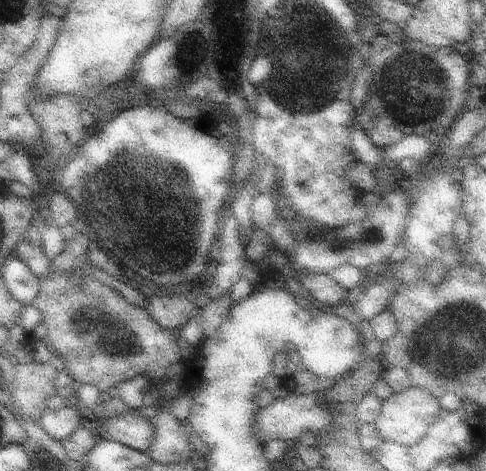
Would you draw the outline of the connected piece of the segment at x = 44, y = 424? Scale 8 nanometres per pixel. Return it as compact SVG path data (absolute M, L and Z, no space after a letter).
M53 404L47 406L47 410L41 416L41 428L57 442L67 440L85 420L79 416L77 408L69 408L67 404Z

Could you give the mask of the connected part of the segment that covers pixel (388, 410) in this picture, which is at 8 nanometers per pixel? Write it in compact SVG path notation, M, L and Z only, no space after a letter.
M407 388L399 394L391 394L387 400L381 402L381 414L375 422L375 428L379 430L383 442L393 442L393 444L405 444L411 446L415 442L421 442L421 438L427 436L429 428L435 424L435 420L439 420L441 414L441 406L439 406L439 398L431 396L427 390L423 388Z

